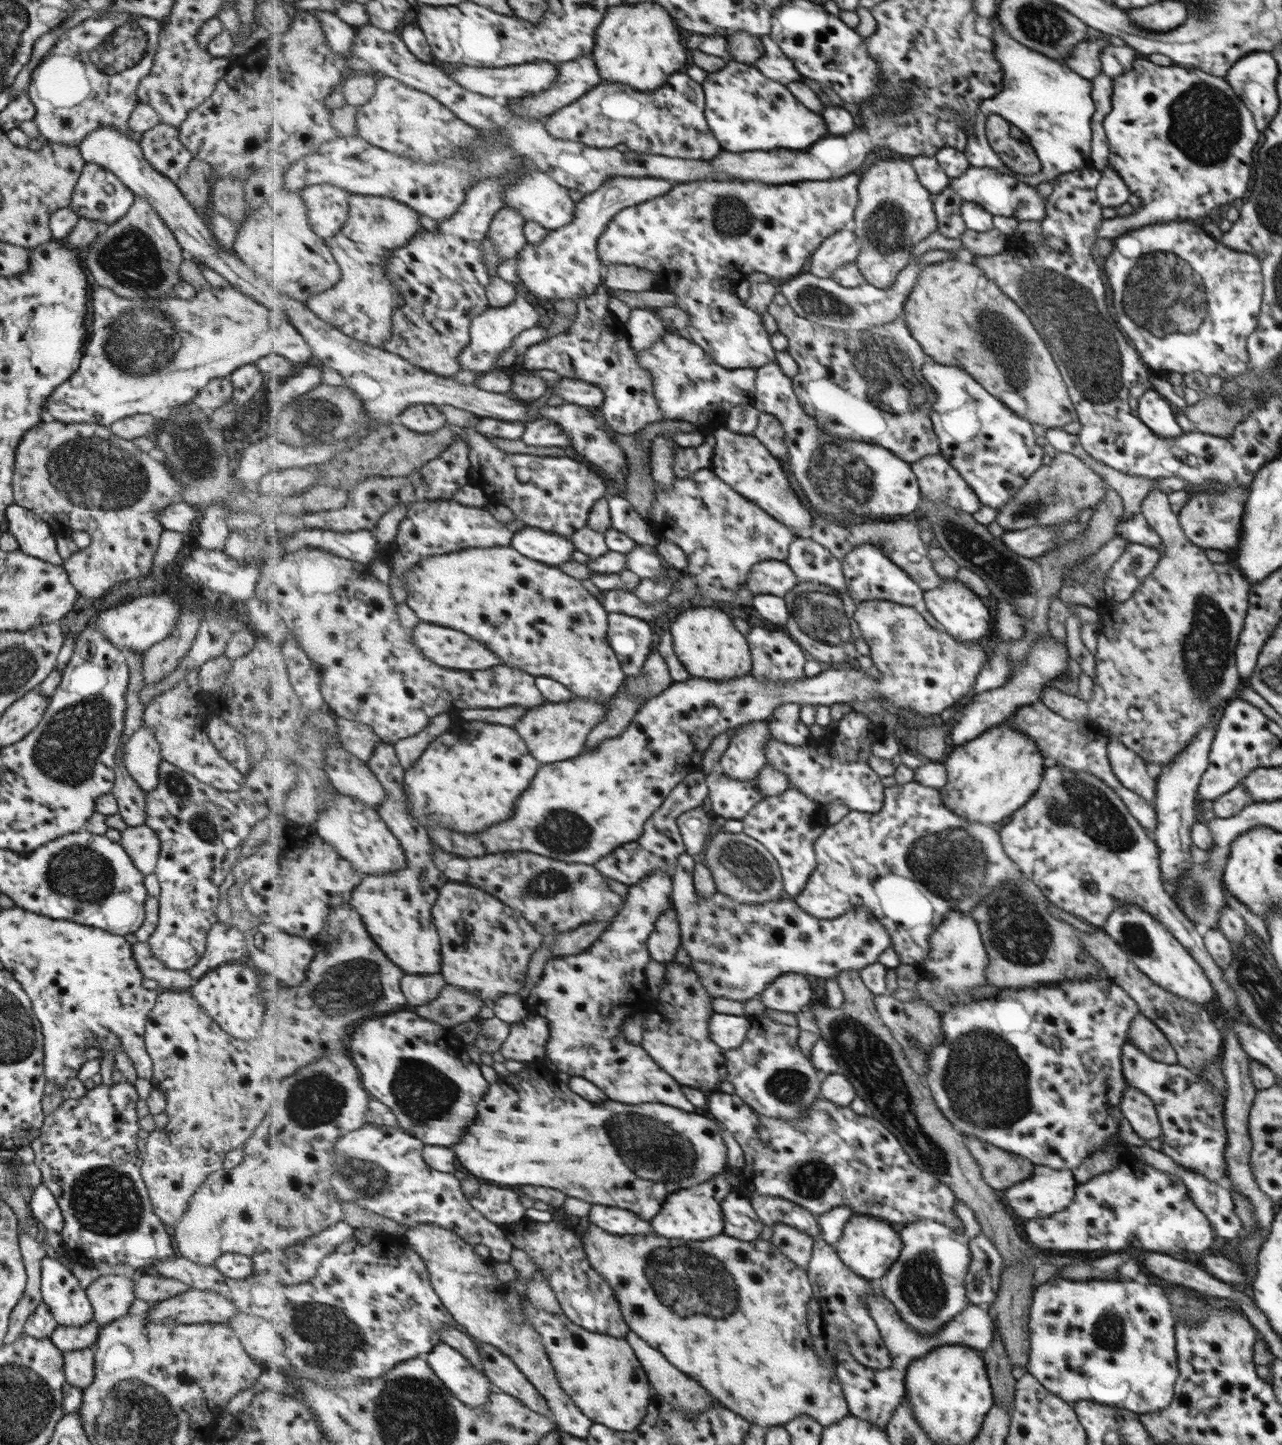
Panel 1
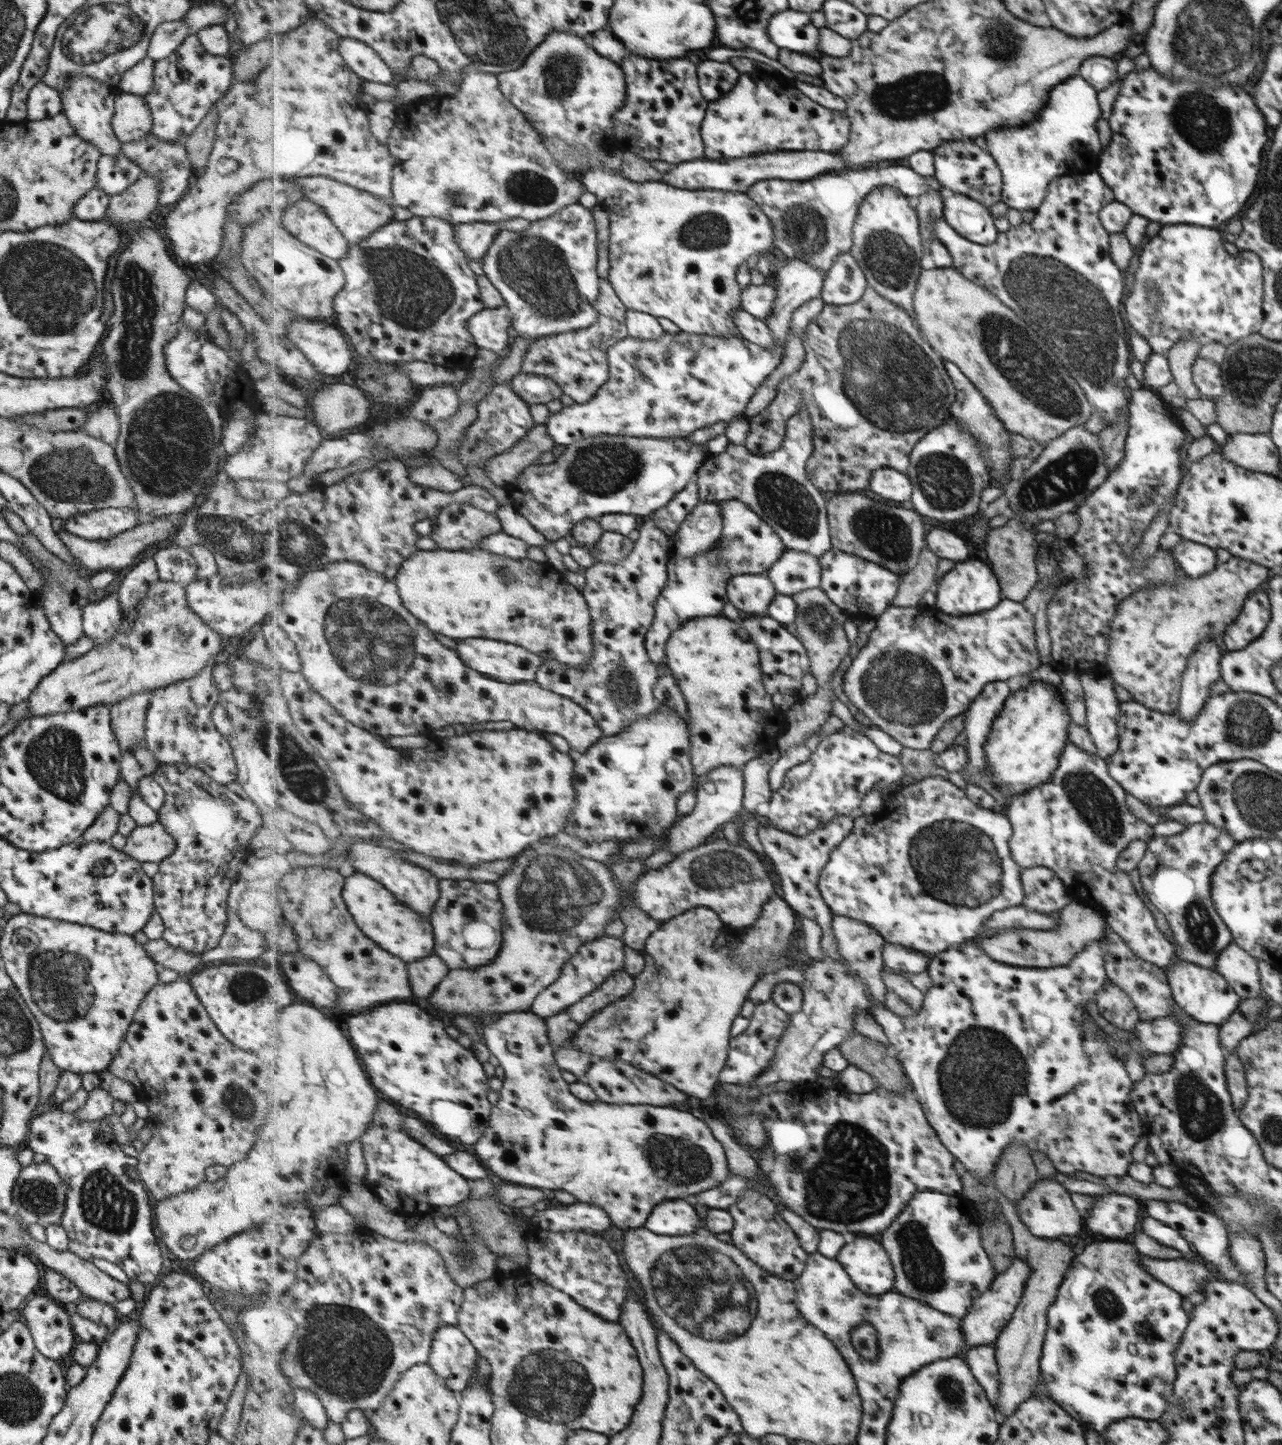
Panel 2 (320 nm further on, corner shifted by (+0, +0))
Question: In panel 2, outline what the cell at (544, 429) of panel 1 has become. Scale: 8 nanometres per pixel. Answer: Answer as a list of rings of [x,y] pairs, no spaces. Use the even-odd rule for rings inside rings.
[[[789,259],[785,265],[774,272],[774,276],[777,298],[774,302],[773,314],[766,320],[767,326],[776,338],[772,349],[755,345],[745,338],[723,338],[685,331],[666,332],[655,340],[641,340],[631,336],[624,338],[609,347],[610,377],[597,394],[589,402],[574,402],[565,407],[562,412],[551,413],[546,425],[556,444],[568,447],[580,440],[600,434],[631,435],[639,438],[689,438],[695,431],[744,415],[760,386],[783,362],[788,339],[791,337],[793,313],[810,300],[822,298],[826,273],[809,262]]]

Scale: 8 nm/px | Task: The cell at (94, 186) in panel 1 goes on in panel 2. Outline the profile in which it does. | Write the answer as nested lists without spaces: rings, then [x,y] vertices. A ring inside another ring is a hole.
[[[124,154],[99,155],[96,162],[95,185],[106,195],[116,195],[131,186],[142,175],[138,164]]]

